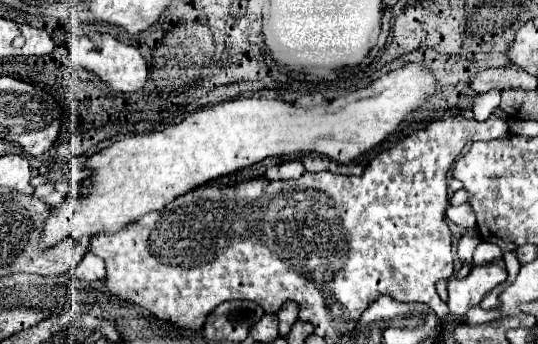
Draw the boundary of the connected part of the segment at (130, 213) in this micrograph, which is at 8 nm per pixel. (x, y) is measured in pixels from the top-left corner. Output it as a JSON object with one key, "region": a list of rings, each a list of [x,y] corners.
{"region":[[[404,63],[400,69],[374,79],[368,87],[322,105],[302,107],[298,103],[264,97],[234,99],[206,105],[198,113],[162,131],[124,137],[86,161],[86,167],[92,169],[86,181],[90,193],[82,195],[82,199],[66,197],[66,201],[50,213],[44,221],[40,249],[52,247],[66,237],[80,239],[86,233],[118,231],[122,225],[162,209],[178,195],[268,157],[318,153],[342,165],[354,163],[360,155],[372,151],[394,133],[408,115],[432,99],[436,85],[436,75],[430,67]]]}

